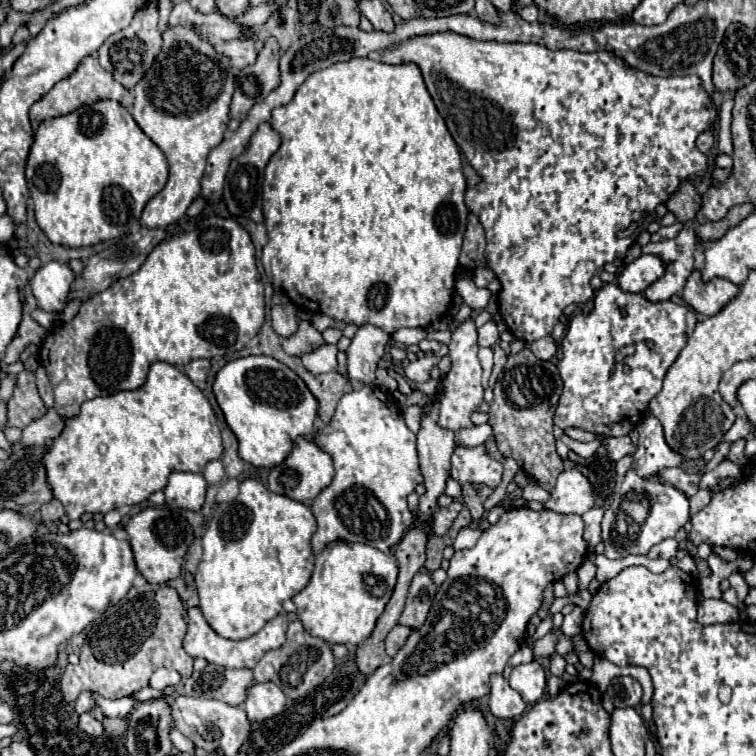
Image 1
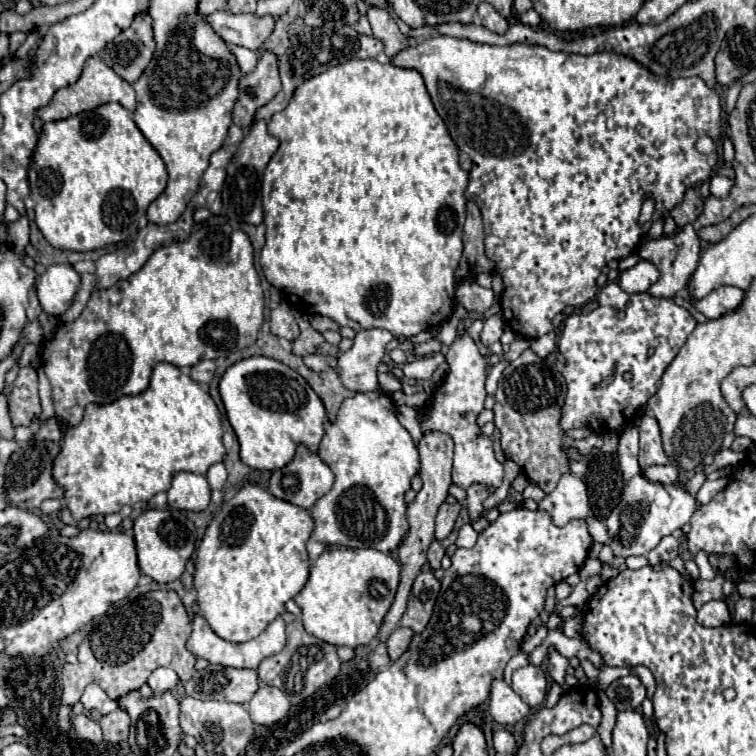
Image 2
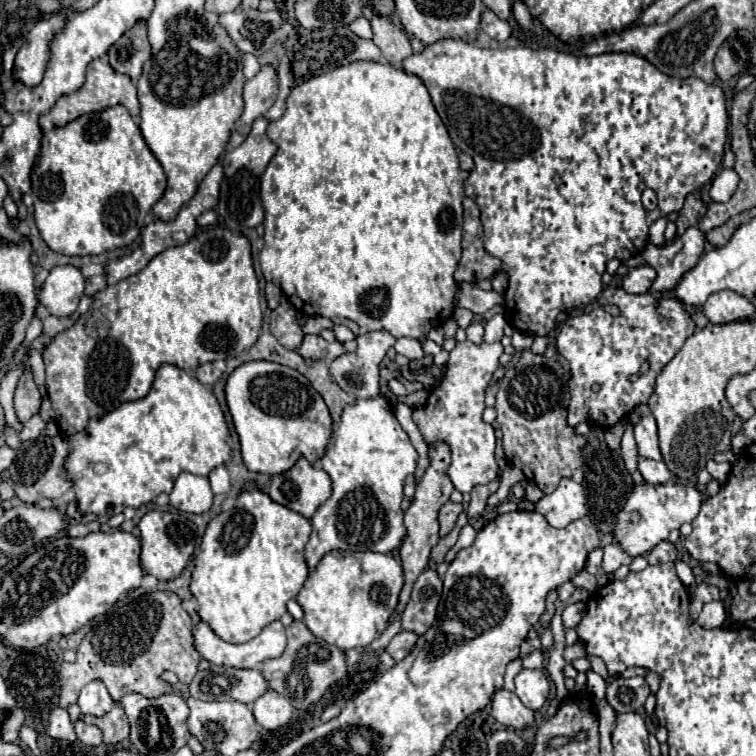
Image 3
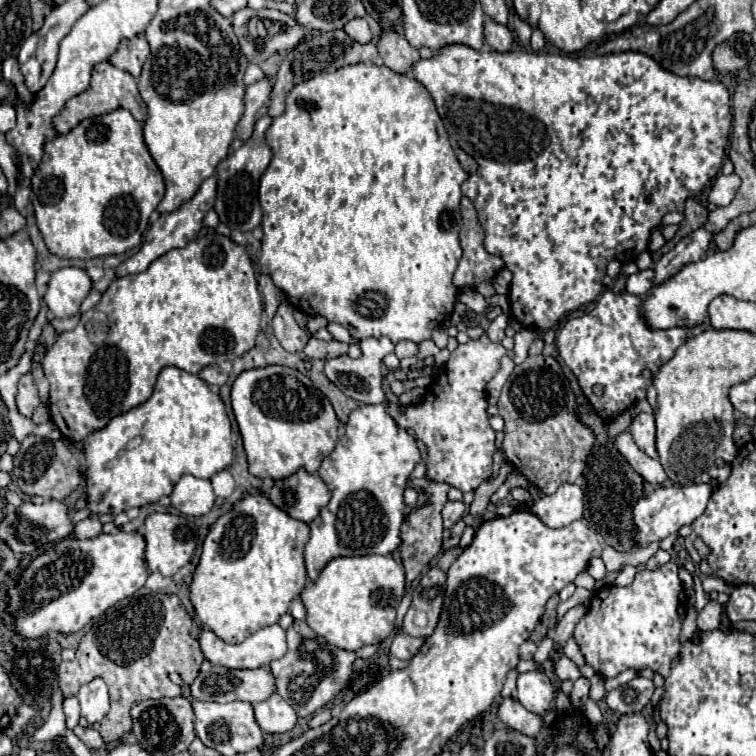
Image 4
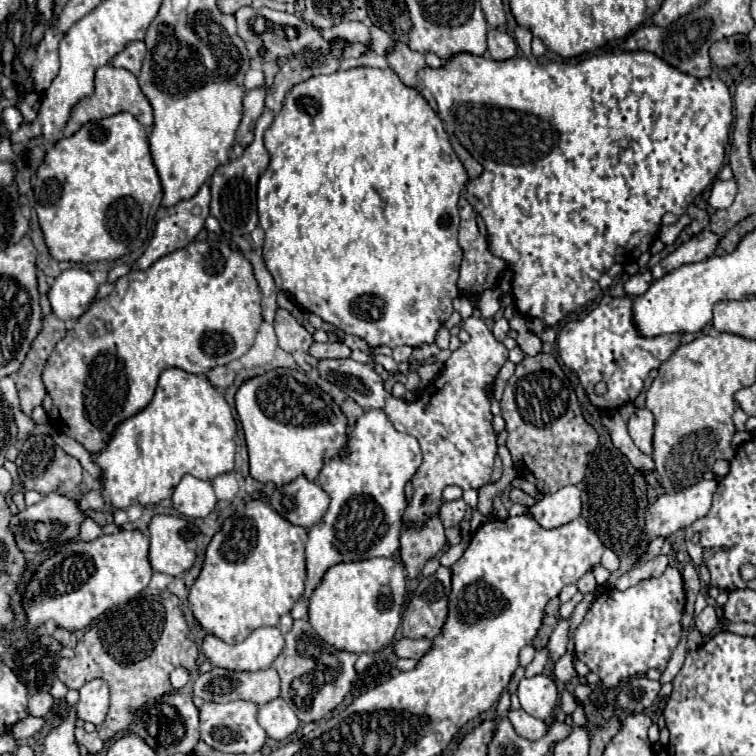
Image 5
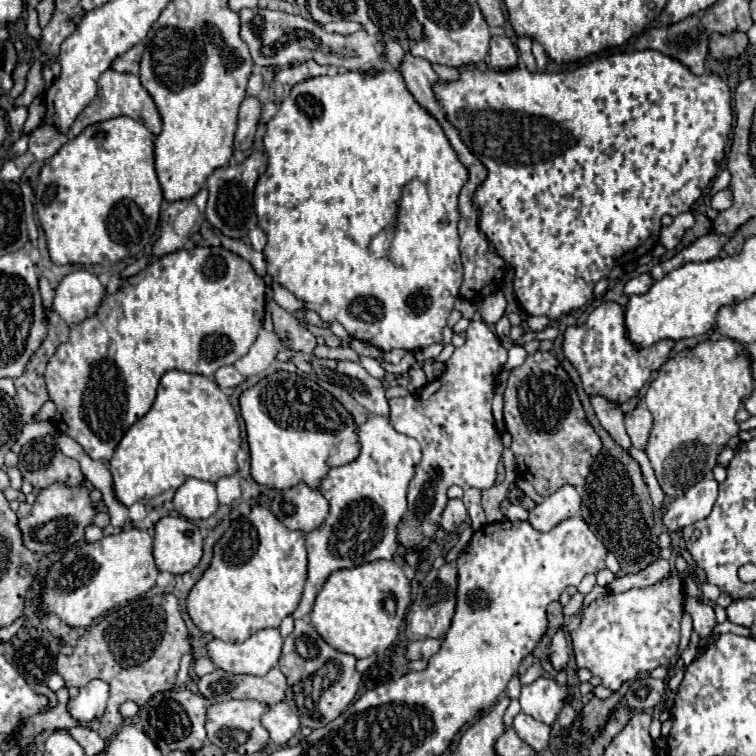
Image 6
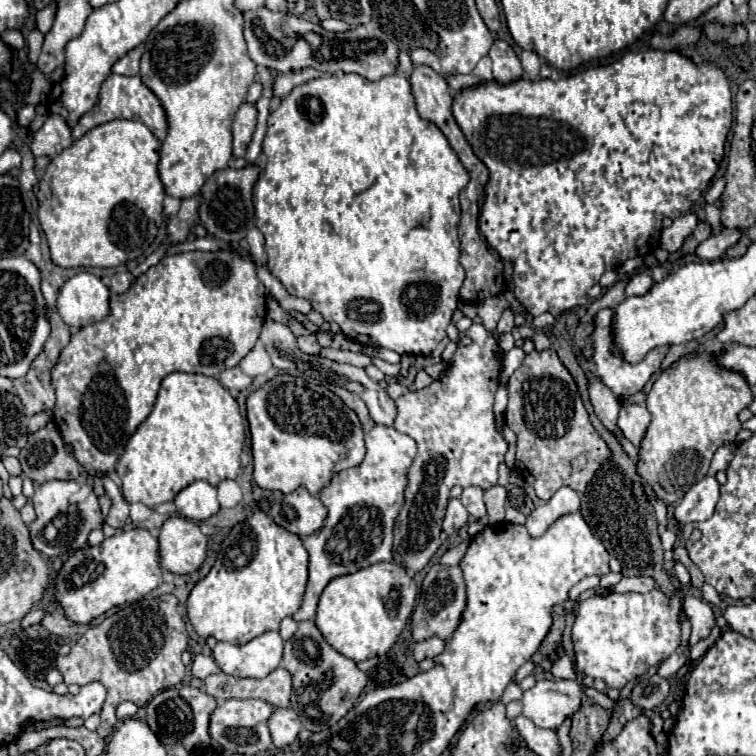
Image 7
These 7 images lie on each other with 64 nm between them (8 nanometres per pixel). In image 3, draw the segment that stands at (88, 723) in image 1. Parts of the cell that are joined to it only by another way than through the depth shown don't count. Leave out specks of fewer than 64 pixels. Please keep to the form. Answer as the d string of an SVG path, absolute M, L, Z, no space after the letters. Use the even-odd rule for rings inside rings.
M76 720L76 722L74 722L74 728L76 728L78 738L80 738L84 744L88 744L88 746L98 746L98 744L102 744L102 732L100 732L98 726L86 724L84 720Z

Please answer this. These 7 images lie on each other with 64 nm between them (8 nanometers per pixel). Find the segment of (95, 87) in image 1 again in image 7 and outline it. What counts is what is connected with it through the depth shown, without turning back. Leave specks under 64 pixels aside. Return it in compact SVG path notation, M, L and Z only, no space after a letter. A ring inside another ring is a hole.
M110 74L108 80L104 80L102 88L100 88L100 96L96 106L92 108L92 112L86 112L78 124L72 128L72 138L78 140L80 136L84 136L90 128L116 120L116 118L128 118L128 120L138 120L142 124L146 124L150 128L150 132L162 142L166 136L166 112L162 108L162 104L158 102L158 98L142 84L140 76L120 76L120 74Z

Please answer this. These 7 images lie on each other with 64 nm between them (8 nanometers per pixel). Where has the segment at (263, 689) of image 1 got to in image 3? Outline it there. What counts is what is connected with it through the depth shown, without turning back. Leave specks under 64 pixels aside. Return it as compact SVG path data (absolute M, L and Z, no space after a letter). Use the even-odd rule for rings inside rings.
M268 690L264 696L252 702L252 714L256 722L266 730L278 730L286 726L292 718L292 710L294 708L288 698L280 696L276 690Z

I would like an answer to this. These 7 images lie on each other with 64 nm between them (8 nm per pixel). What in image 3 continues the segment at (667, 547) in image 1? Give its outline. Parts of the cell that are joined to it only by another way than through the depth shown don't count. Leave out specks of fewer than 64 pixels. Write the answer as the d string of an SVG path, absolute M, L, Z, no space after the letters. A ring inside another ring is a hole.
M662 540L656 548L650 550L648 554L648 564L650 566L656 566L656 564L662 564L662 562L674 562L678 556L676 552L676 546L668 540Z

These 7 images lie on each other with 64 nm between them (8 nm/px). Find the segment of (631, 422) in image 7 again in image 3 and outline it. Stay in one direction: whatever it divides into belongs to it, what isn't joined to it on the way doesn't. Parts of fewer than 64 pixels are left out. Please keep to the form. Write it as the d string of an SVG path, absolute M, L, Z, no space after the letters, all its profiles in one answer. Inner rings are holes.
M652 416L640 418L640 422L634 426L636 442L638 442L638 454L642 458L662 460L660 448L658 448L658 432L656 432L656 420Z

